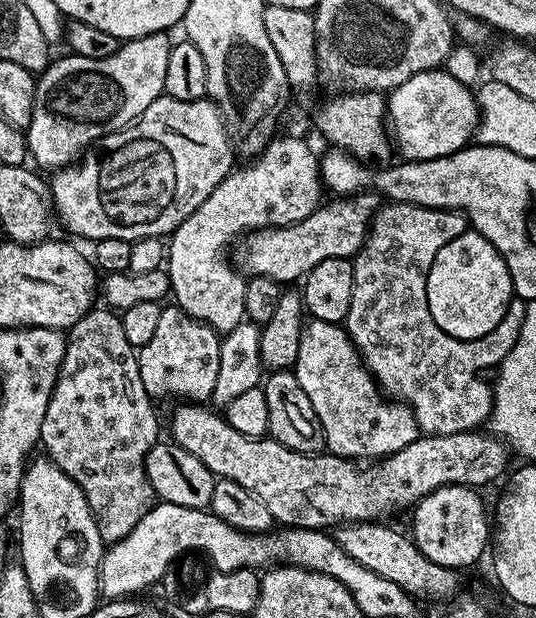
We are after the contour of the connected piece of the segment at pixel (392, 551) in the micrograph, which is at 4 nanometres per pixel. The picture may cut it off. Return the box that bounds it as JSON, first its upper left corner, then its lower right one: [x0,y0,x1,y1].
[332,521,459,598]

